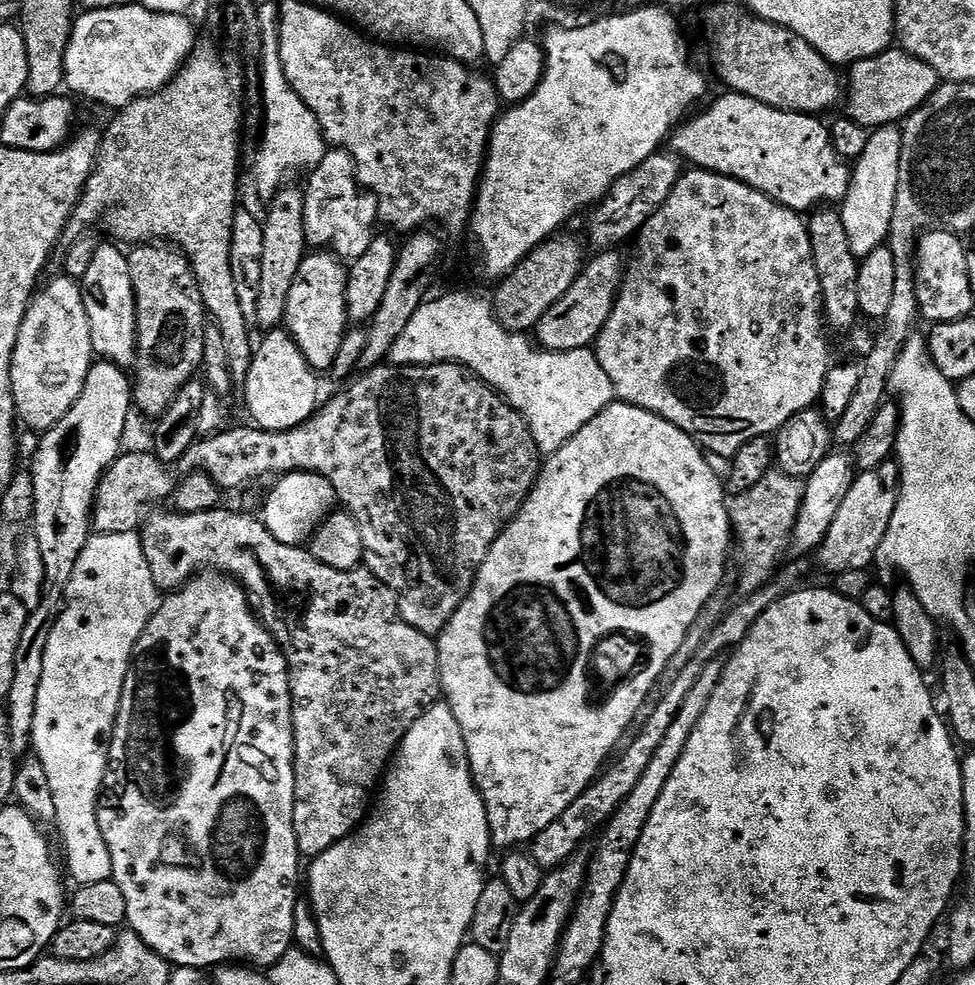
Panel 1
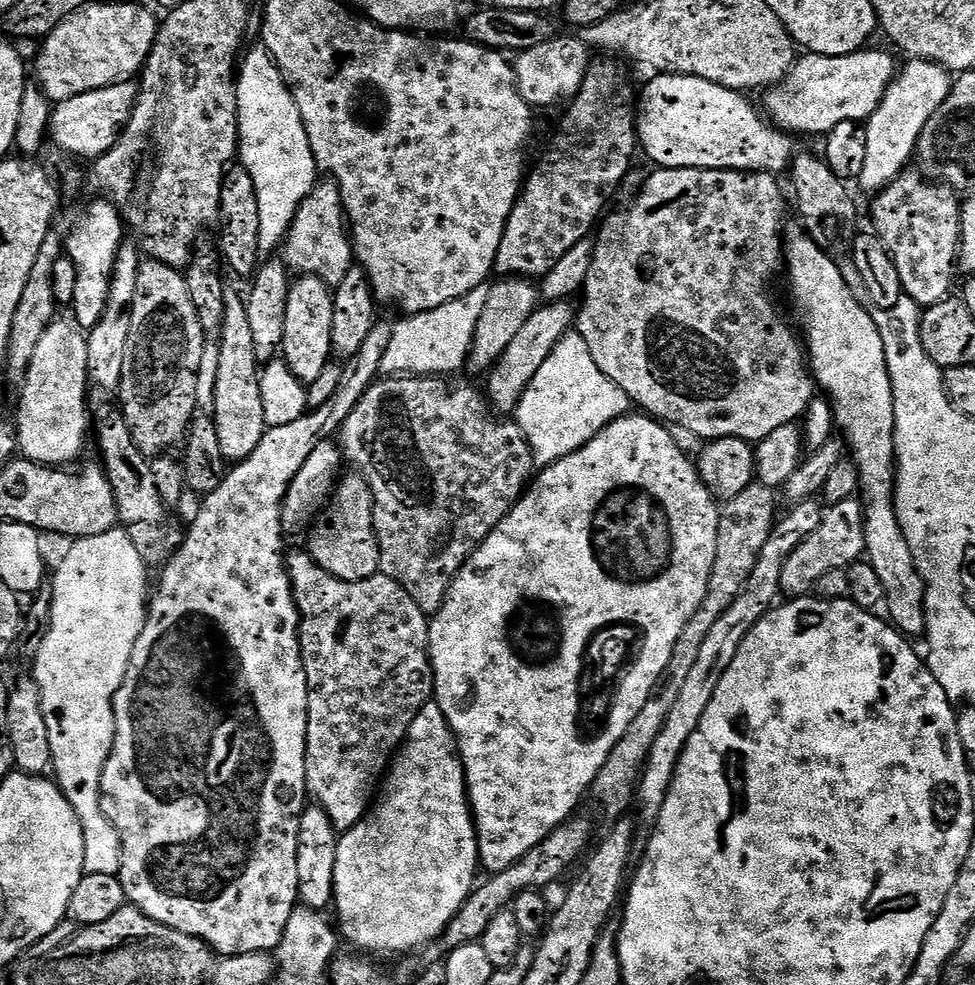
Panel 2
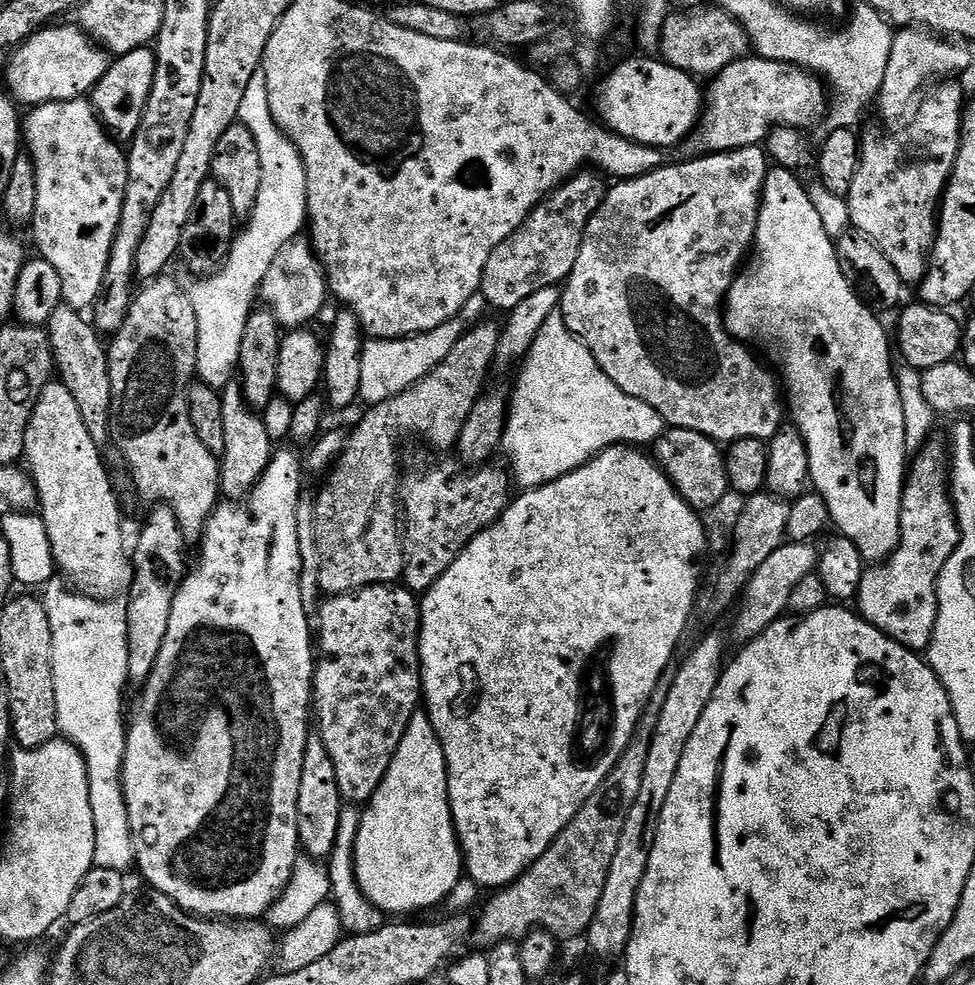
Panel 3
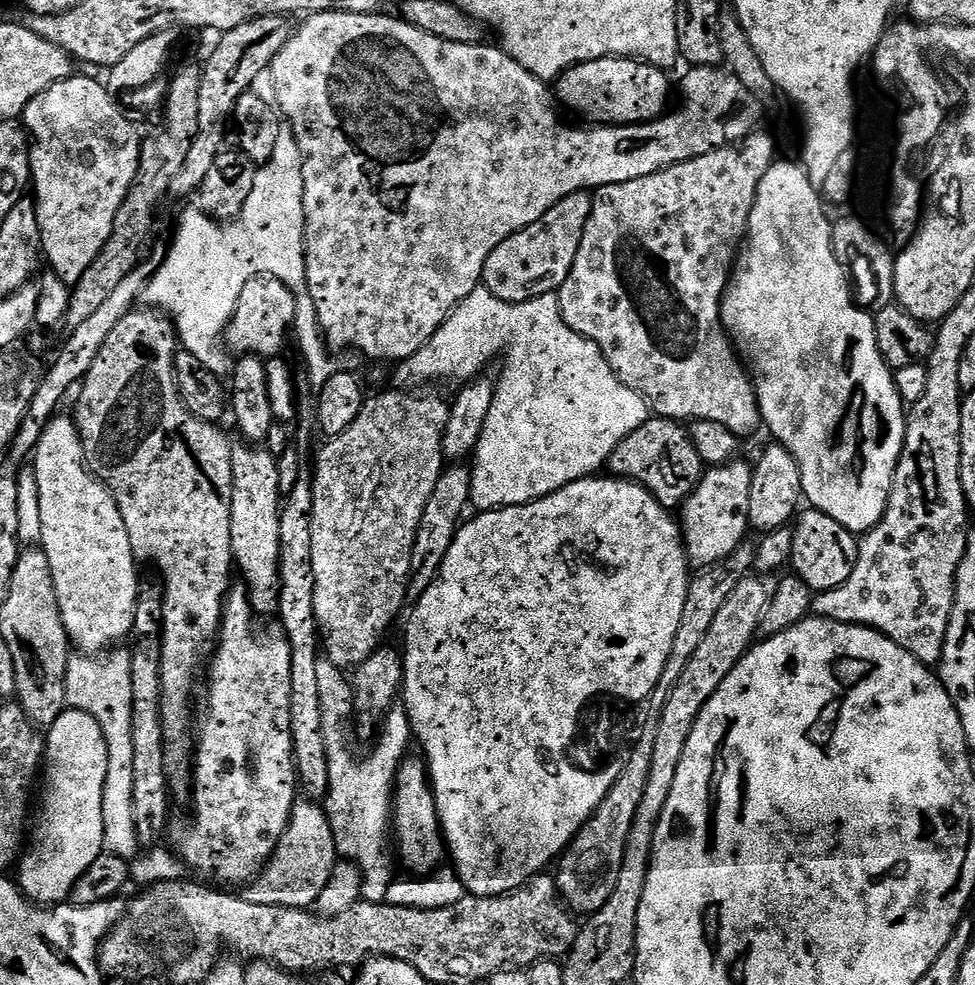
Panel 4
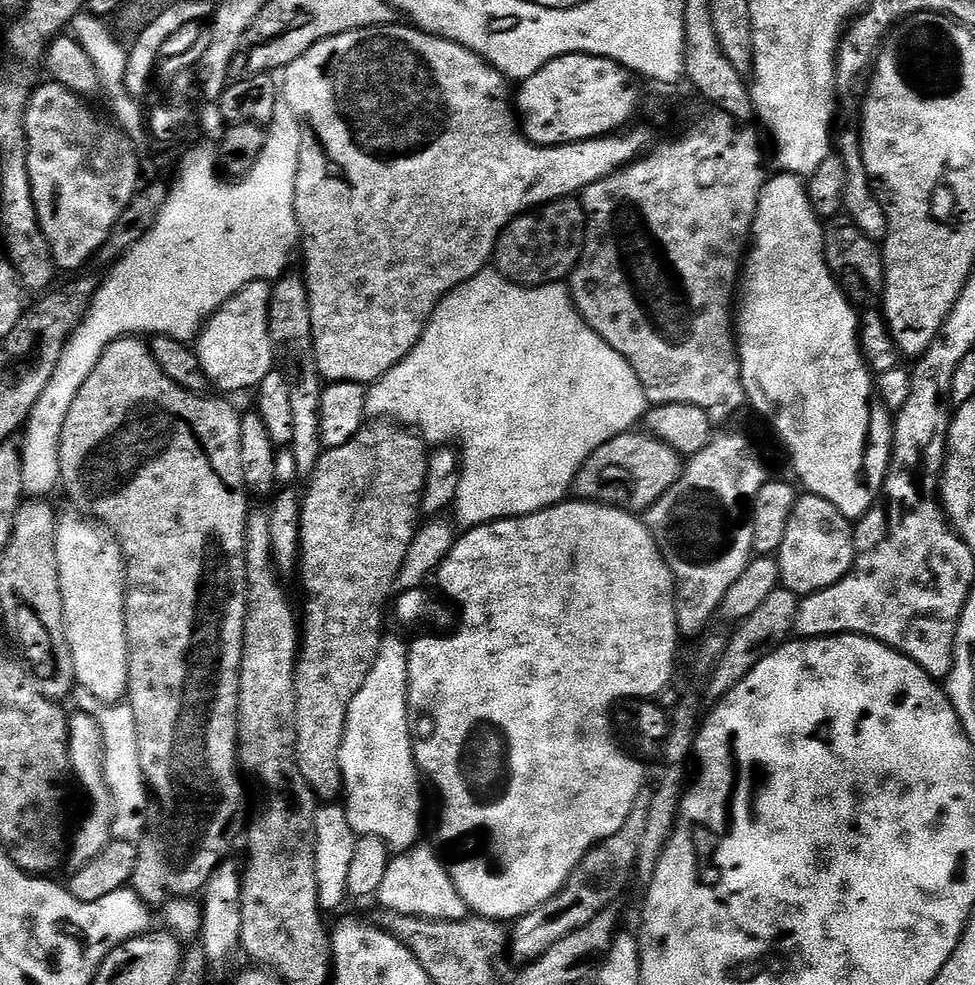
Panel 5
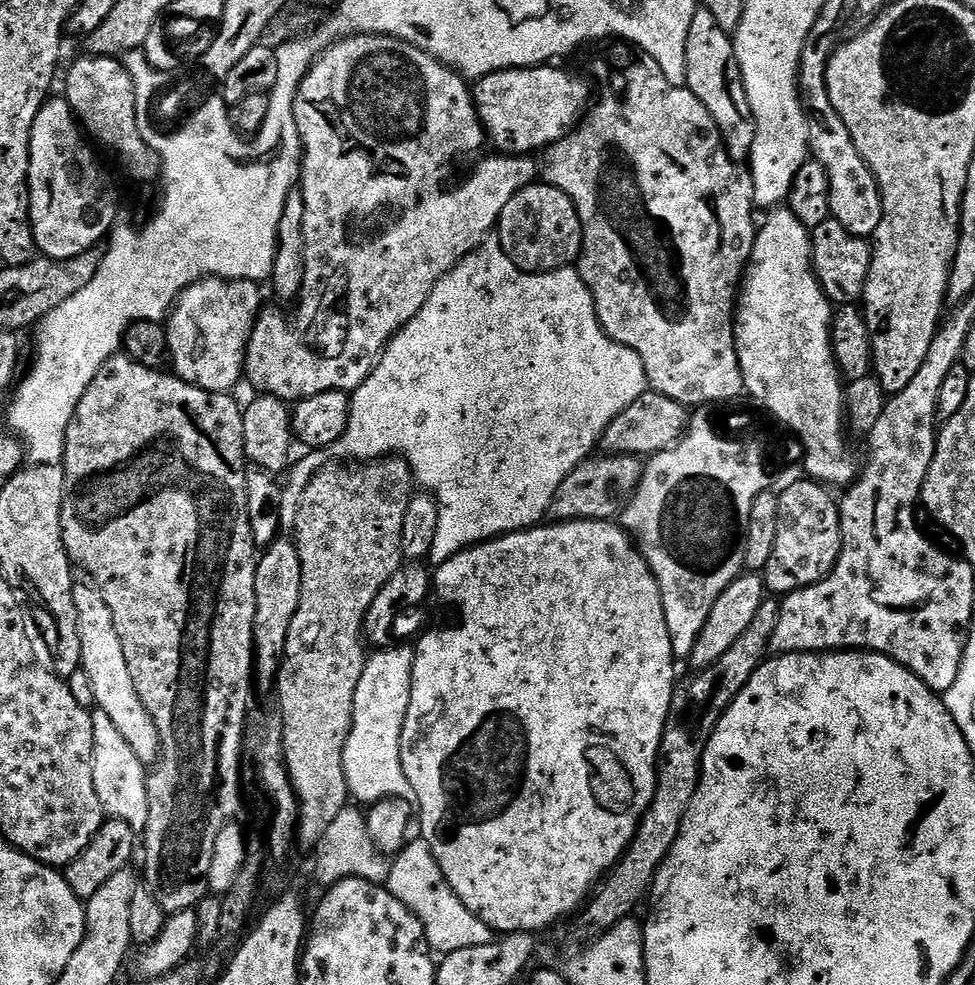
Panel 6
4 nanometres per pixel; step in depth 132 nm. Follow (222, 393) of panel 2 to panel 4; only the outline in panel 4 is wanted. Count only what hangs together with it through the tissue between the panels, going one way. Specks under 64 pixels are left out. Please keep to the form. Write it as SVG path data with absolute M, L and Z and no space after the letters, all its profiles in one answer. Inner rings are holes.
M240 446L232 449L232 513L230 514L230 542L232 543L232 559L235 567L244 575L243 583L246 585L248 599L252 603L253 613L272 612L279 613L280 610L280 510L282 507L282 497L278 486L278 459L275 455L271 456L264 446Z

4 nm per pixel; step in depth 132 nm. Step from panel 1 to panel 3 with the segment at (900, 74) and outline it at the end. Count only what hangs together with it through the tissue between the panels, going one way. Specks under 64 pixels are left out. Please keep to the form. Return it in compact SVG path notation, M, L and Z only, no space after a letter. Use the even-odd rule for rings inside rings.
M745 54L742 59L730 62L718 75L707 81L702 96L700 123L687 141L693 157L699 158L713 152L733 152L739 148L755 148L763 145L771 131L780 125L808 130L811 124L819 125L830 108L830 92L825 81L815 72L808 72L786 62L774 62L755 54Z

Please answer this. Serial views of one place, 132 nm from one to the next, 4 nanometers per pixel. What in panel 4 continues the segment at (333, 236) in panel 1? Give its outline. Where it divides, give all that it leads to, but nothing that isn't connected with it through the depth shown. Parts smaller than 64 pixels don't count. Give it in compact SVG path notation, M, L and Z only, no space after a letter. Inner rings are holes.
M256 276L246 282L240 295L240 305L228 323L227 347L240 356L279 357L288 336L290 340L294 322L295 298L290 289L276 276Z

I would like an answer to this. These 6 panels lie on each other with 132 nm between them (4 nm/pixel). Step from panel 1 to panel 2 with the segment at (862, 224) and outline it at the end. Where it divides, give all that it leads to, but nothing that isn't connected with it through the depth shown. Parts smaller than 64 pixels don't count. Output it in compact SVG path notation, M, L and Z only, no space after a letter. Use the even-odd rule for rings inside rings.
M915 58L907 61L909 64L899 69L892 85L878 110L863 125L866 132L866 162L858 179L868 194L875 194L900 177L901 172L909 167L916 151L916 143L934 110L946 102L954 80L947 68L929 60ZM909 160L909 164L908 164Z

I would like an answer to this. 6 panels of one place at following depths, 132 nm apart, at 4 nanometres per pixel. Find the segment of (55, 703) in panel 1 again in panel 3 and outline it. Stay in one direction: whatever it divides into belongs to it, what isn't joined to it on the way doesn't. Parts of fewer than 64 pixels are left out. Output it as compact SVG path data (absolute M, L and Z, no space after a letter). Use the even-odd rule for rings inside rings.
M53 578L48 581L46 591L42 596L44 606L48 610L50 618L50 630L52 631L52 669L54 670L54 698L58 706L58 726L59 735L73 741L80 753L84 756L84 761L88 767L88 781L90 782L90 808L94 810L94 830L96 831L96 845L94 846L94 865L102 870L118 870L128 874L133 871L136 862L136 851L132 841L132 831L130 830L130 818L126 810L124 801L124 751L126 750L126 704L124 708L124 687L130 684L128 679L128 609L119 599L115 600L95 600L89 596L81 596L75 590L67 587L60 588L59 579Z

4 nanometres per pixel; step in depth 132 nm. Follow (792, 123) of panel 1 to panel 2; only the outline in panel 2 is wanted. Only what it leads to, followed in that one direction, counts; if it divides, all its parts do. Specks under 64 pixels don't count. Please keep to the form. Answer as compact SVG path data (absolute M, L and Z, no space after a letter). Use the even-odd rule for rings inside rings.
M656 74L651 79L640 108L638 104L636 139L639 151L645 152L656 168L784 174L792 167L798 153L795 139L765 119L745 93L693 76Z

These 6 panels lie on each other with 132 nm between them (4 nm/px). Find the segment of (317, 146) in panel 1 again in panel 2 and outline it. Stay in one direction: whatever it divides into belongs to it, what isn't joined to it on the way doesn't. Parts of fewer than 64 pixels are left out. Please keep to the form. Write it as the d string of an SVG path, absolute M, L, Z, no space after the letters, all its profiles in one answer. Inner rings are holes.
M249 47L238 66L238 160L250 166L254 190L258 194L260 215L260 250L264 254L281 247L288 228L298 214L298 206L318 183L318 169L310 148L310 138L298 114L298 106L288 83L267 48ZM317 176L317 177L316 177Z

